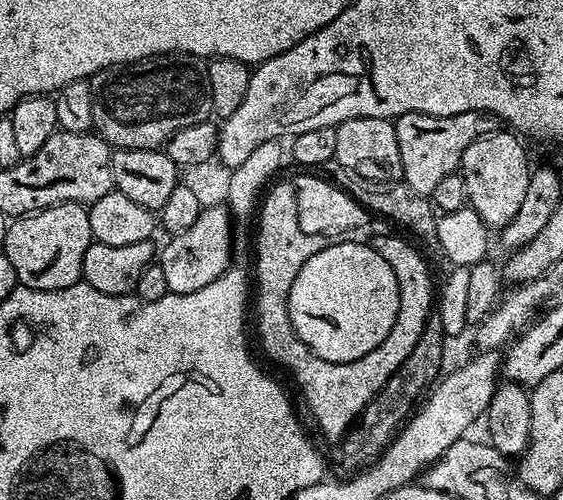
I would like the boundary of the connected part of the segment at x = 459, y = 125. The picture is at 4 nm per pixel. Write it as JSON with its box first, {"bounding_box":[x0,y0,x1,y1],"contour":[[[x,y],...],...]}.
{"bounding_box":[394,111,499,198],"contour":[[[476,111],[448,115],[447,117],[405,113],[403,117],[394,121],[396,143],[400,143],[402,181],[416,195],[429,198],[430,193],[436,191],[440,179],[444,179],[444,175],[459,172],[466,148],[476,139],[495,132],[499,125],[497,117]]]}

